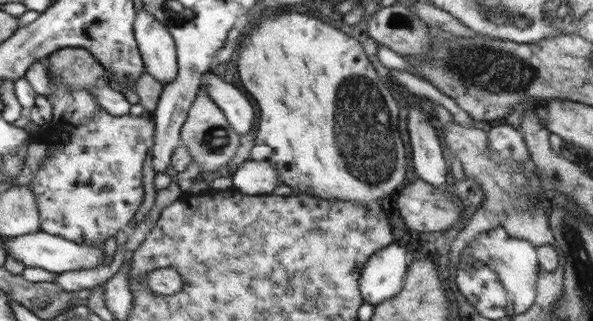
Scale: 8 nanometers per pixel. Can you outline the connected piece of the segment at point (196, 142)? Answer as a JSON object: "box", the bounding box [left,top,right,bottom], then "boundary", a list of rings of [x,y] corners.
{"box":[182,87,241,173],"boundary":[[[202,87],[189,118],[182,130],[182,144],[187,146],[197,162],[201,166],[202,173],[218,173],[227,166],[239,152],[241,146],[241,133],[231,124],[225,110],[209,96],[207,88]]]}

